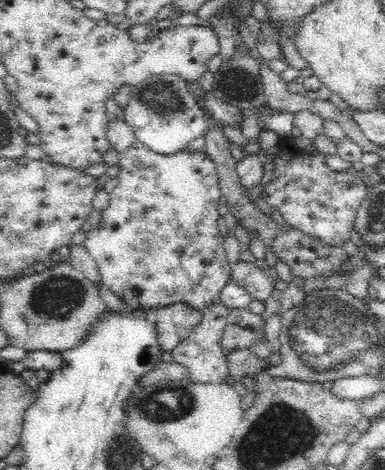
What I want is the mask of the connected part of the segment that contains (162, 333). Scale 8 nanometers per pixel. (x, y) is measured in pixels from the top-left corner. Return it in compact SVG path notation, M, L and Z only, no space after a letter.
M175 303L154 311L153 319L161 351L171 353L201 322L202 311Z

